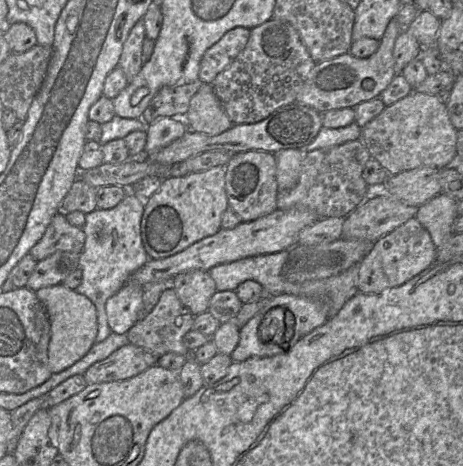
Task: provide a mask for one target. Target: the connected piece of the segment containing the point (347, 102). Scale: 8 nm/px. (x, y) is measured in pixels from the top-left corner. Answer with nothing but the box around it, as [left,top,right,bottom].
[296,18,402,113]

